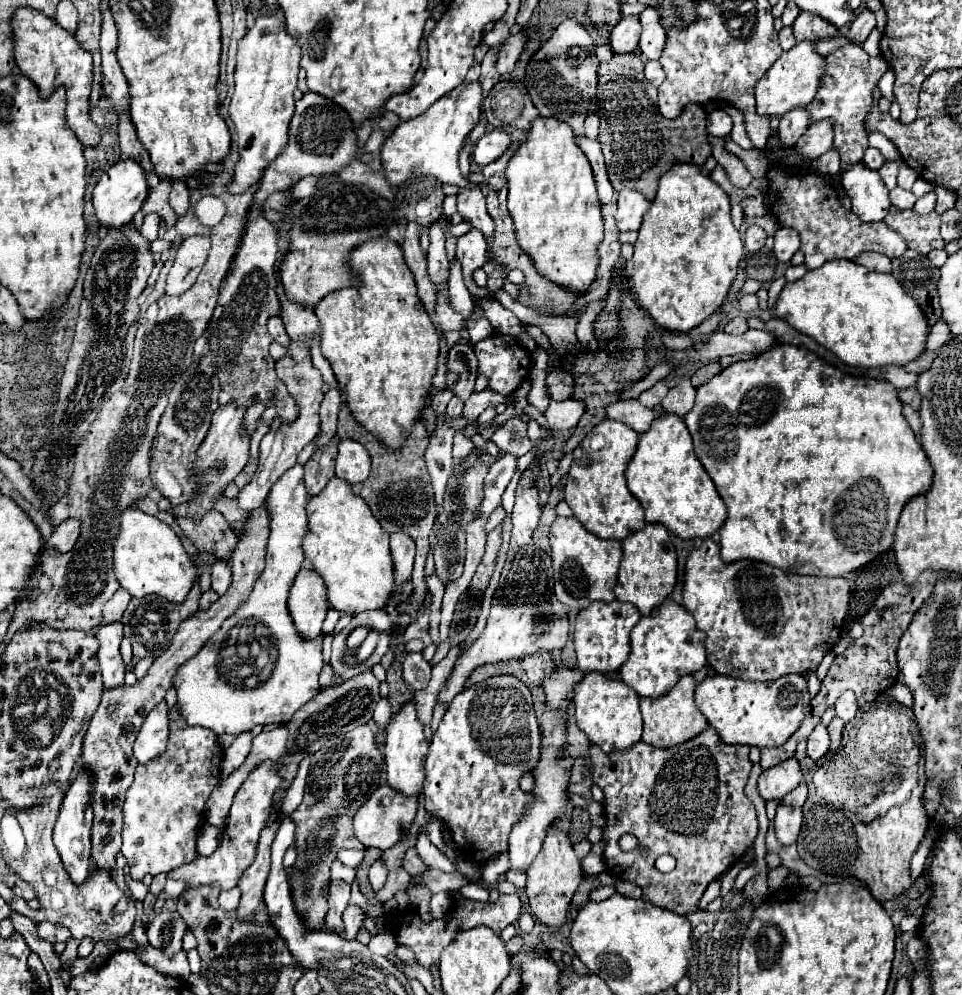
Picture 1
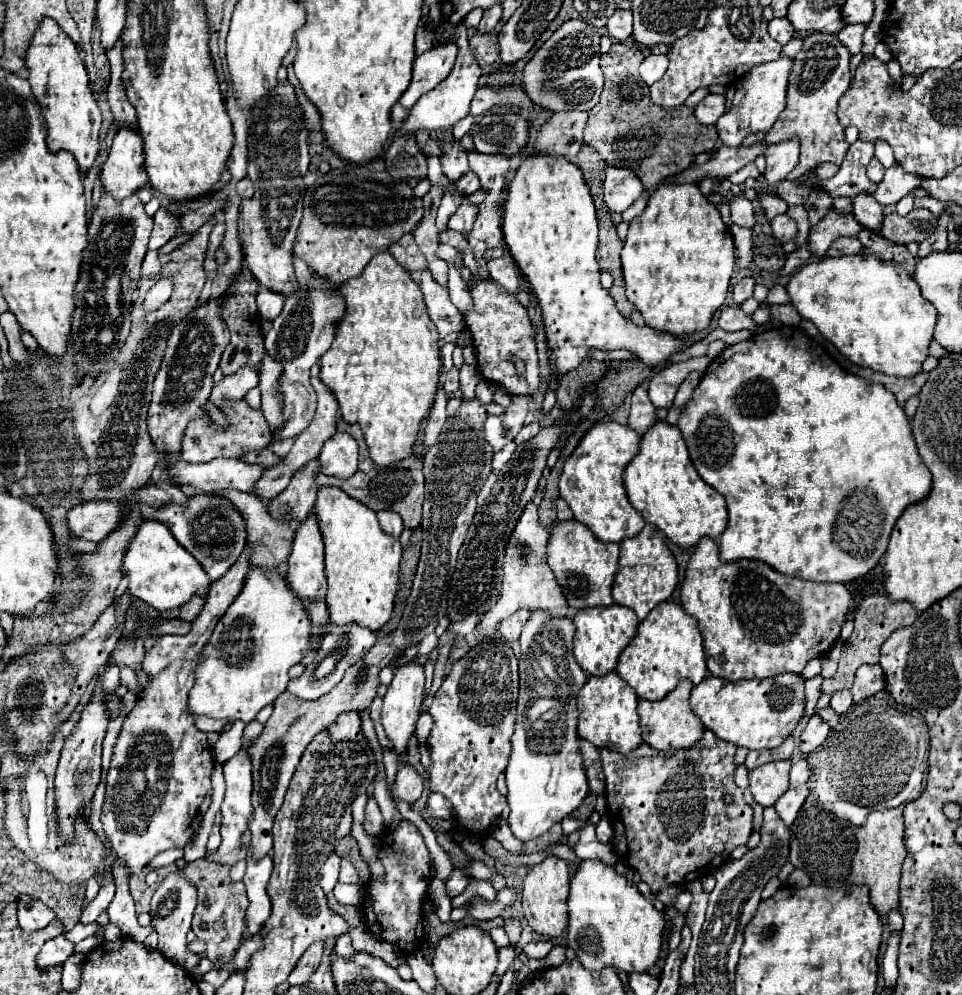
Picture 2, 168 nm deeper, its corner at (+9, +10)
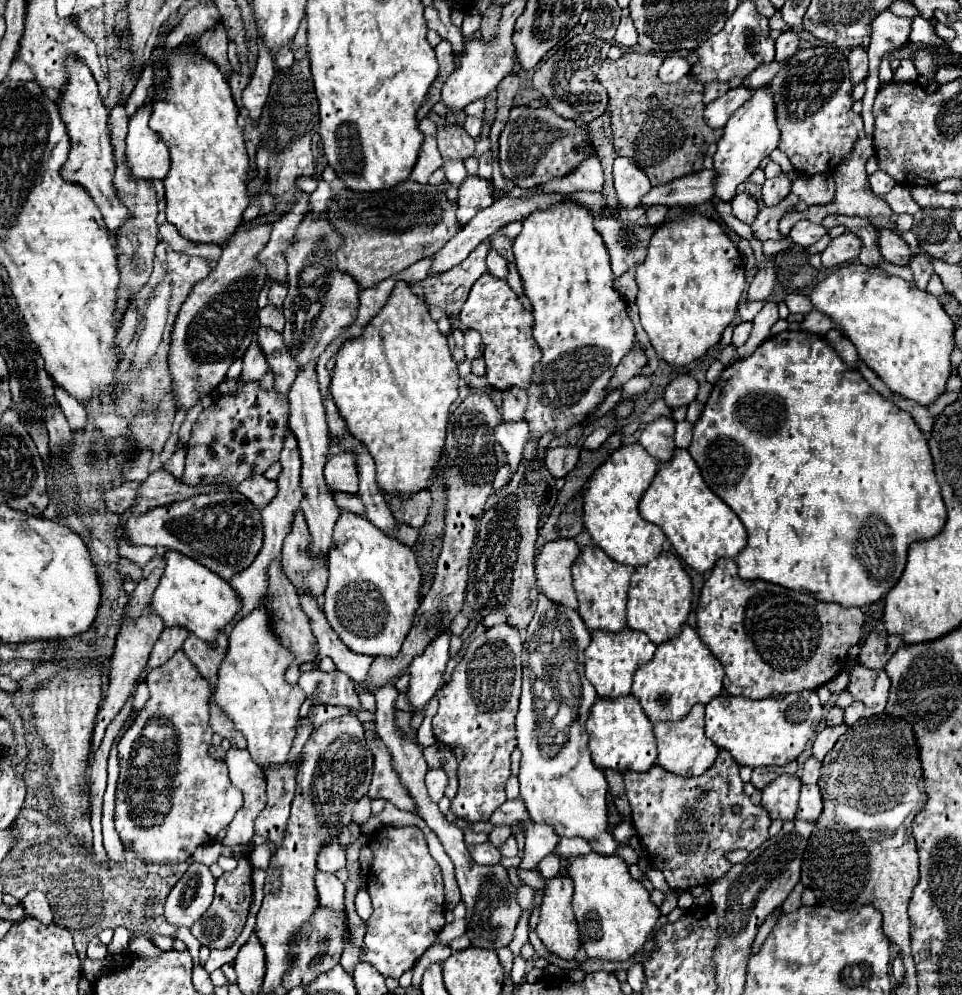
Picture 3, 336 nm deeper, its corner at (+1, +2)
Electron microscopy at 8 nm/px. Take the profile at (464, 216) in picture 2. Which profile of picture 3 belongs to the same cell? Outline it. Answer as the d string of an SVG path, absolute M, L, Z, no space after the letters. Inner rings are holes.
M468 175L458 189L458 221L466 225L478 211L494 203L494 187L490 179L480 175Z

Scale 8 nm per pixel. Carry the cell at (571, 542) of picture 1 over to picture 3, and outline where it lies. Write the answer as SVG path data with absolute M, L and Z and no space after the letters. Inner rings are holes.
M598 545L582 549L580 559L572 567L572 577L578 595L578 613L590 631L620 633L626 627L626 601L632 573L634 569L630 565L616 563Z

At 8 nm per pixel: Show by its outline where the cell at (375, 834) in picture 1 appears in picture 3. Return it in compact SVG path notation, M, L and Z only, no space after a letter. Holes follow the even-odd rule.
M430 769L426 773L426 787L430 793L430 799L438 803L444 797L444 789L448 785L448 775L442 769Z

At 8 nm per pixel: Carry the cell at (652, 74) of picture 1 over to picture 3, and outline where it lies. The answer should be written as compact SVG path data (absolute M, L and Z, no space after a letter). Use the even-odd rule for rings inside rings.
M676 53L664 61L658 77L662 79L662 83L674 83L674 81L680 81L690 69L692 69L692 65L688 63L688 59L684 55Z

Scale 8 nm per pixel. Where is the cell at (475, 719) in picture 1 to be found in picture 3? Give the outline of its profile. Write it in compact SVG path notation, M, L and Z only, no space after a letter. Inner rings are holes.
M500 623L486 629L468 645L452 679L436 693L438 711L432 719L432 731L458 759L460 789L452 801L452 811L466 821L488 821L496 807L506 801L504 785L510 777L510 755L516 747L514 717L522 679L522 649L522 633L512 625Z

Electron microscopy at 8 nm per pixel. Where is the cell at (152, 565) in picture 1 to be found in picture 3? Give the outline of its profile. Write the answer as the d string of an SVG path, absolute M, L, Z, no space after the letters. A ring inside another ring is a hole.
M166 551L166 569L158 589L154 591L150 607L164 619L166 627L176 625L188 629L204 643L214 645L220 631L224 631L228 625L234 623L234 617L242 609L242 603L238 593L232 589L232 585L226 579L222 579L208 567L200 565L198 561L182 553Z

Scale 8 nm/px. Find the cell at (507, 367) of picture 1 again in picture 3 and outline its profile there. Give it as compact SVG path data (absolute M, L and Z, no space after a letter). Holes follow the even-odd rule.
M484 273L472 285L470 295L460 311L460 321L482 335L486 377L494 389L500 389L500 391L506 391L510 387L526 389L530 385L534 363L542 357L542 353L538 351L538 345L530 335L532 313L524 309L516 293L508 287L506 279L498 279L490 273Z

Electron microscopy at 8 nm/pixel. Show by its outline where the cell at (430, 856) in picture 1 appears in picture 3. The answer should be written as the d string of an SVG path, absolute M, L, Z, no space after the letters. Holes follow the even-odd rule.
M380 827L370 835L370 849L372 849L372 865L368 871L368 893L372 897L374 913L366 921L366 937L364 947L350 945L342 953L340 965L346 967L346 973L354 973L356 963L370 963L384 979L394 977L400 979L400 975L414 967L418 957L434 943L436 935L444 929L444 887L442 887L442 873L438 863L428 853L428 845L424 839L424 833L418 827Z

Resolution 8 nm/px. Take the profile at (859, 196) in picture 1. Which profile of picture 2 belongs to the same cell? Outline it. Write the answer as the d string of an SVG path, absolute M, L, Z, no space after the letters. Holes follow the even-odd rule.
M858 193L852 197L852 213L862 223L862 227L878 231L878 223L882 223L882 205L874 199L874 195Z

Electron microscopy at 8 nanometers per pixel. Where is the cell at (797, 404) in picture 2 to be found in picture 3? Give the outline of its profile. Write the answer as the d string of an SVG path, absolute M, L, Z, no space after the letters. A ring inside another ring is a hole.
M784 331L772 335L754 351L754 355L726 367L716 381L700 419L694 423L694 439L688 451L700 467L706 485L740 517L748 531L748 545L736 559L738 575L748 581L762 579L786 589L810 593L818 601L838 603L842 607L864 607L876 603L898 583L906 567L908 547L914 541L936 537L946 523L946 507L934 475L930 447L912 415L876 393L868 381L856 369L850 369L828 345L828 341L816 333Z

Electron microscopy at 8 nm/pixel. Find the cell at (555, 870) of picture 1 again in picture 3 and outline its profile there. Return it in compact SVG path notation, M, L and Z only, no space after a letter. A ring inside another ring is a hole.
M566 875L548 879L540 923L536 927L536 933L544 947L566 961L574 961L580 949L578 925L570 905L572 893L574 893L572 881Z

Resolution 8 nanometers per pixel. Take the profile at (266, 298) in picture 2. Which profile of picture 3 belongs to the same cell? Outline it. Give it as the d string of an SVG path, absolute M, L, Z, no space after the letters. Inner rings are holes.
M270 283L270 293L268 293L268 299L272 305L276 307L282 307L284 303L284 297L286 297L286 285L284 283Z

